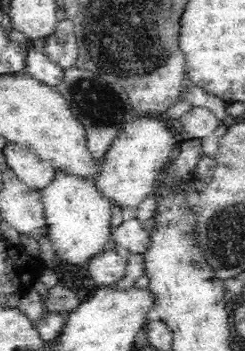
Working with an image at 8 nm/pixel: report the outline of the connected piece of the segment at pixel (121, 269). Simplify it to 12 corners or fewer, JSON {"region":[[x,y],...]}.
{"region":[[107,249],[88,266],[95,286],[113,288],[128,262]]}

